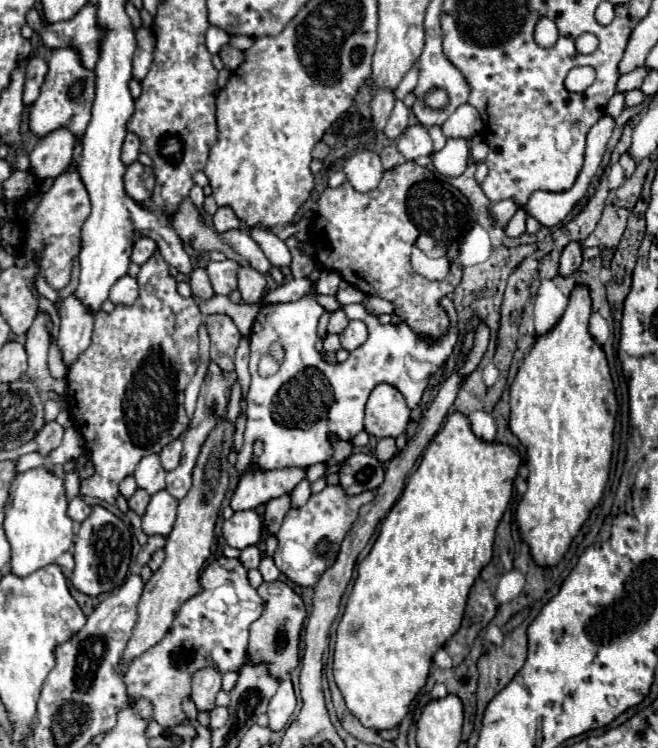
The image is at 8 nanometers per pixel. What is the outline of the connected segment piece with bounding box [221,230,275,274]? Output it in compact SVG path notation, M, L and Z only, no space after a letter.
M227 230L221 234L221 238L233 246L235 252L239 252L243 258L247 258L251 262L251 266L255 270L259 270L261 274L269 274L275 266L267 260L267 256L261 252L261 248L257 246L257 242L245 232L245 230Z

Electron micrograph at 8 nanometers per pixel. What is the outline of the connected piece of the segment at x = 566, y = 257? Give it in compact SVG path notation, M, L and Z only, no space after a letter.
M569 242L565 246L565 250L561 254L561 264L559 264L559 272L563 276L573 274L581 266L581 262L583 262L583 254L581 252L583 252L583 248L581 248L579 242Z

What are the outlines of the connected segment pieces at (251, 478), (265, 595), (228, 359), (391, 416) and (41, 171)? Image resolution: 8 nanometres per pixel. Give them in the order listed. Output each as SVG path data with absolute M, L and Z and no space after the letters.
M251 464L239 480L239 486L231 498L231 508L237 510L251 510L259 504L267 504L273 498L279 498L291 492L303 478L305 468L281 468L281 470L261 470L259 466Z
M283 580L263 582L257 588L257 592L265 600L265 604L263 604L263 614L251 624L247 652L253 662L267 662L271 676L285 678L297 666L297 660L299 660L299 656L297 656L299 634L303 628L303 620L307 616L305 604L303 604L301 596Z
M211 314L205 318L205 324L211 338L211 358L221 366L223 372L233 372L235 350L241 340L239 328L227 314Z
M379 384L365 406L365 432L377 438L397 438L409 424L409 412L407 402L397 388Z
M57 128L55 132L39 138L35 150L31 152L31 172L41 180L57 178L71 162L73 144L75 134L69 128Z

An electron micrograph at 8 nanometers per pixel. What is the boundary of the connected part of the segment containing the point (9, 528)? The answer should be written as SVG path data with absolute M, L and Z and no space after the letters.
M33 468L17 474L11 482L11 496L5 504L5 536L11 544L11 572L27 576L73 546L73 520L67 516L65 480L51 468Z

